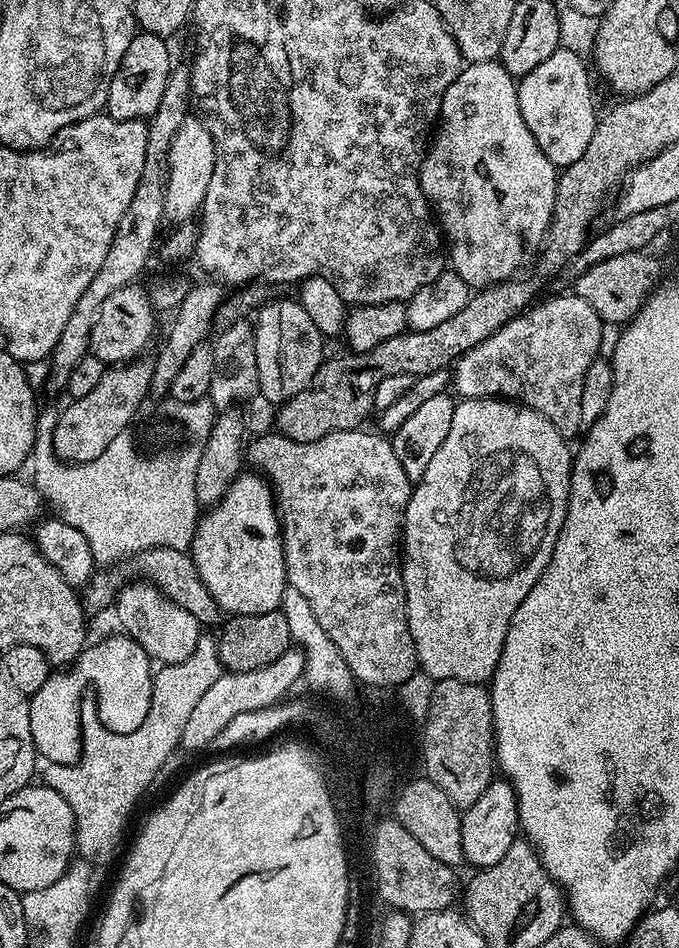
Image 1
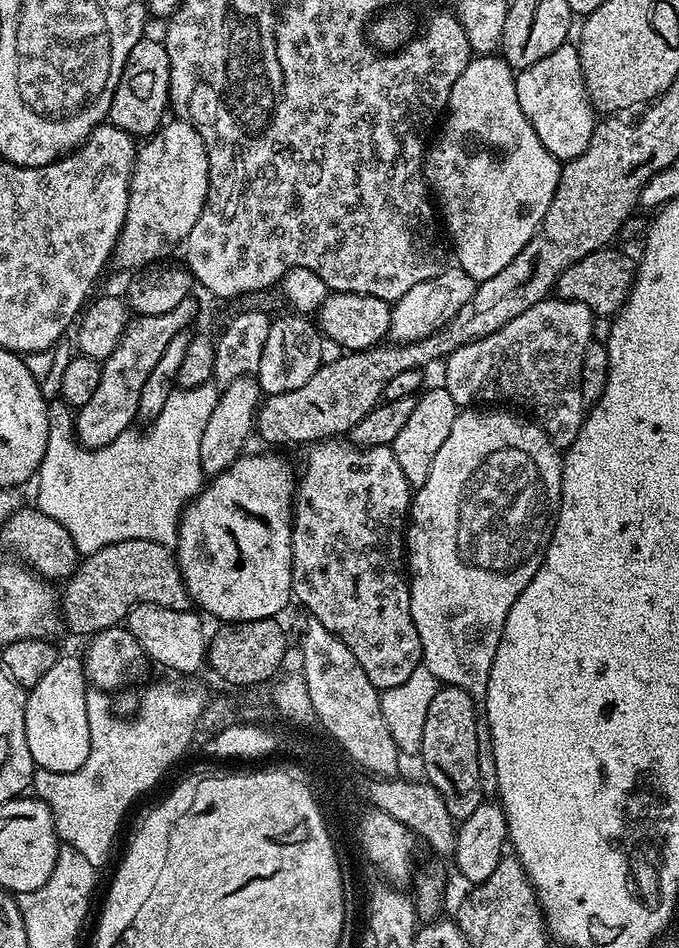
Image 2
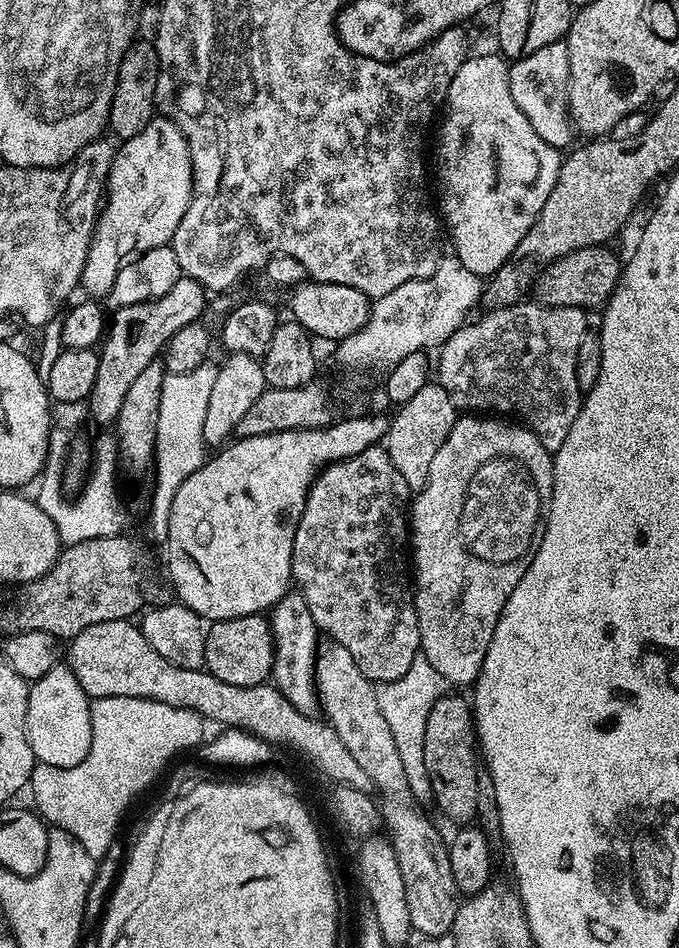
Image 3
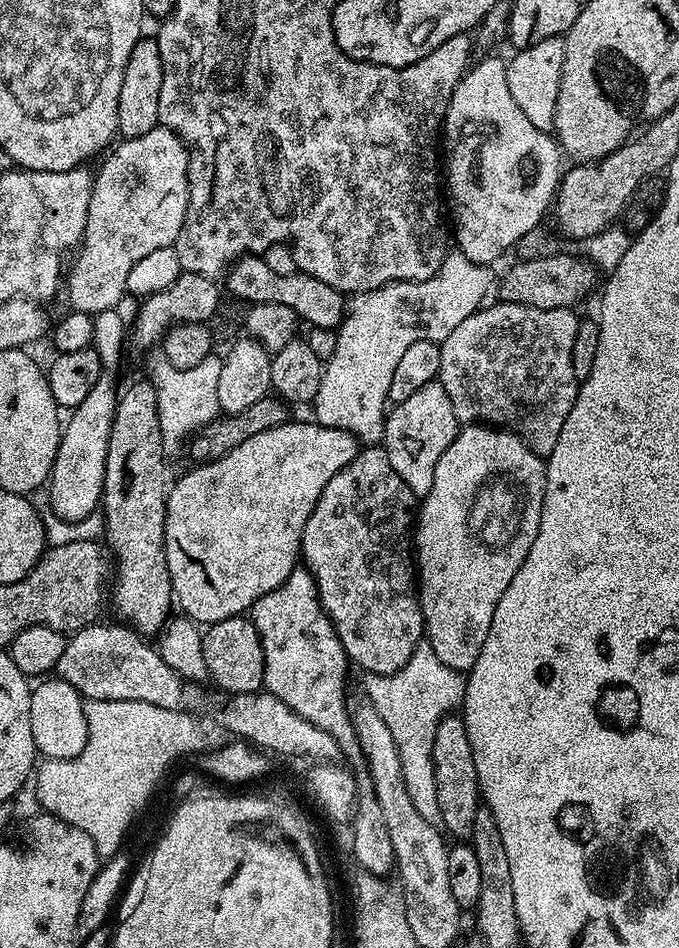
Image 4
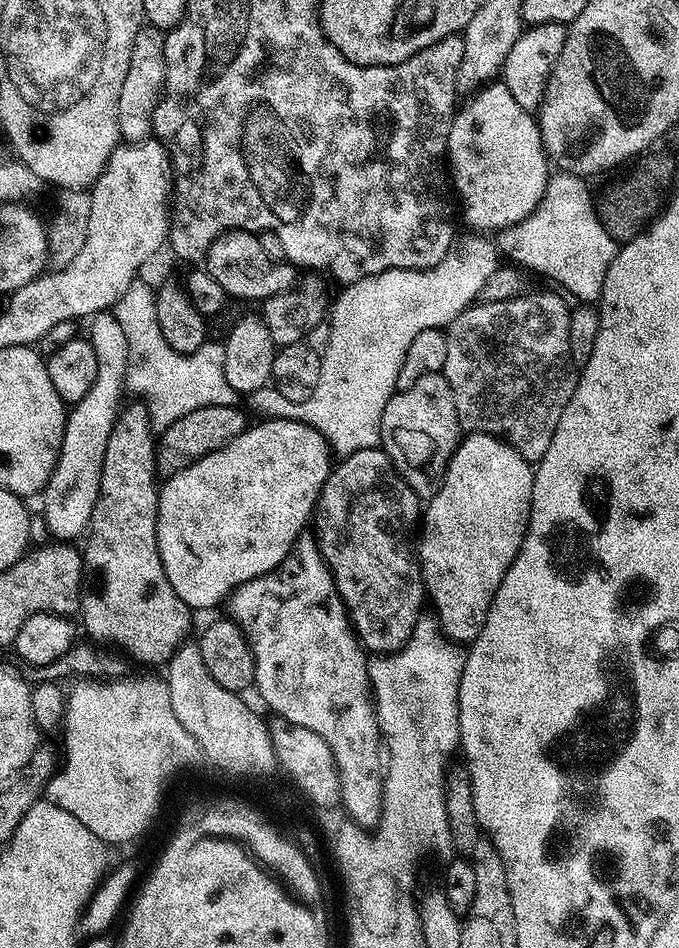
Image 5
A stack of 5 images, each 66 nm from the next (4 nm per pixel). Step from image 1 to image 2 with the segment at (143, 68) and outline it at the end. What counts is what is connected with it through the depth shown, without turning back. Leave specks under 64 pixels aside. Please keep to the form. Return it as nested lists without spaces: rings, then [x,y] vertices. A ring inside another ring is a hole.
[[[151,38],[138,41],[126,58],[126,66],[122,66],[122,74],[118,78],[118,86],[114,90],[112,105],[108,111],[108,120],[115,128],[129,132],[133,138],[147,138],[153,135],[156,129],[165,123],[164,111],[167,113],[170,108],[169,86],[170,58],[163,43],[159,39]]]

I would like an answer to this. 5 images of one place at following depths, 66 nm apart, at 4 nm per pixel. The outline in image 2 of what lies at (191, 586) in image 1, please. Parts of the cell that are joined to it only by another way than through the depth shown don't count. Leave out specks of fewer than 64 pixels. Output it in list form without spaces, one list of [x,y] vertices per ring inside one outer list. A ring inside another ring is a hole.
[[[127,540],[110,546],[102,546],[94,554],[84,556],[76,565],[76,571],[63,581],[58,596],[63,623],[76,636],[91,638],[108,627],[114,627],[127,621],[128,612],[136,604],[157,604],[170,610],[189,611],[193,607],[192,595],[186,590],[180,573],[180,564],[175,551],[167,544],[149,540]]]

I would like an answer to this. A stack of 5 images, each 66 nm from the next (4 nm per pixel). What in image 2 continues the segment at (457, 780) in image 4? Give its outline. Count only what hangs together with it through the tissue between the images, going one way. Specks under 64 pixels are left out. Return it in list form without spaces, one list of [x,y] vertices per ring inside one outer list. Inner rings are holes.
[[[442,686],[434,698],[430,698],[426,726],[422,726],[418,760],[424,763],[423,775],[441,792],[442,800],[456,822],[470,818],[470,814],[486,800],[478,780],[477,719],[478,704],[470,693],[461,688]]]

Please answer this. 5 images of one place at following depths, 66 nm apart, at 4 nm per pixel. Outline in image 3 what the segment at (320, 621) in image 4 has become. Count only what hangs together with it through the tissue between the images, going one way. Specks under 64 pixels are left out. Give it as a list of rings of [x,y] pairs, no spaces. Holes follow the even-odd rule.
[[[289,594],[270,609],[272,637],[276,643],[276,653],[272,663],[271,679],[282,695],[302,713],[312,714],[318,708],[316,686],[316,655],[318,649],[318,629],[303,596]]]

